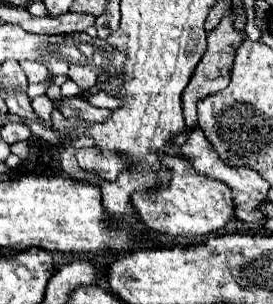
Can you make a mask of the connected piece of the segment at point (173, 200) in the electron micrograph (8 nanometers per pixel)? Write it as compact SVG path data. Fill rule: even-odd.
M157 152L157 156L161 162L161 172L171 174L169 186L159 186L151 192L135 192L131 196L133 206L151 230L171 236L201 236L223 228L235 216L233 196L227 184L195 174L189 162L181 160L179 156L171 156L165 152Z

